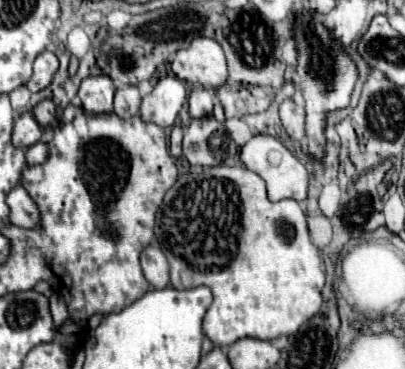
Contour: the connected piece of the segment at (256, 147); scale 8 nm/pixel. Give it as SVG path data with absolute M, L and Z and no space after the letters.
M254 134L244 146L240 148L240 160L244 166L252 172L256 172L264 182L268 190L268 198L272 202L292 198L296 202L306 200L306 190L308 190L308 170L304 164L274 136L268 134Z

